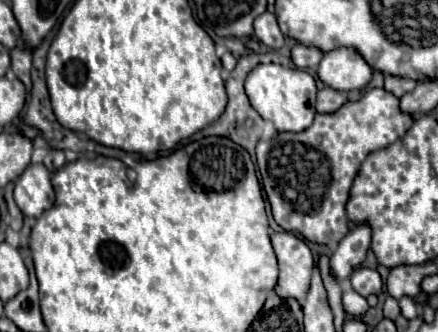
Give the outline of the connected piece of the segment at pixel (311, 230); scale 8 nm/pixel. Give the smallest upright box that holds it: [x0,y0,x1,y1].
[256,88,414,242]

